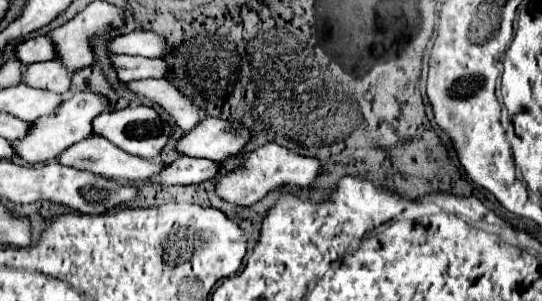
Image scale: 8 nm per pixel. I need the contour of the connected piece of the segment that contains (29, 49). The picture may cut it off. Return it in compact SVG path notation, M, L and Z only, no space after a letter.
M35 36L25 40L23 44L17 46L17 58L23 64L31 64L31 62L45 62L45 60L53 60L55 56L55 44L51 42L49 36Z

